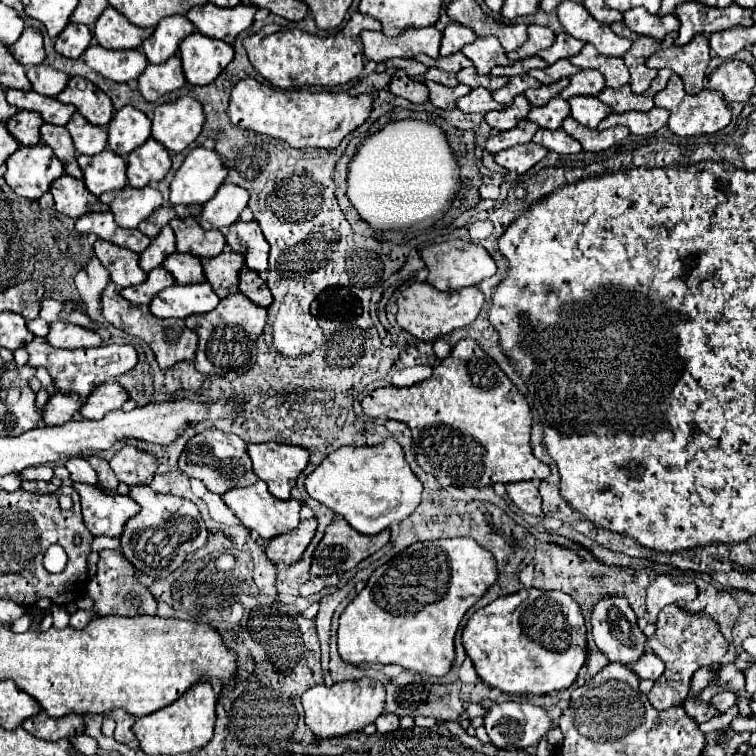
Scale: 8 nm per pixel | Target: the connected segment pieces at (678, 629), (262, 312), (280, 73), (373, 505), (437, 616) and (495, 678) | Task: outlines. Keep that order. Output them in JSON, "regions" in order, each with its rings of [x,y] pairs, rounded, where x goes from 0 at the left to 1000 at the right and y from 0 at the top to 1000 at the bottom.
{"regions":[[[[885,799],[872,810],[869,833],[861,844],[856,844],[856,854],[880,876],[880,889],[858,915],[858,929],[869,939],[880,939],[906,926],[914,913],[914,897],[927,881],[948,881],[955,876],[964,852],[954,839],[951,825],[940,815]]],[[[319,386],[303,389],[290,399],[284,410],[274,415],[250,418],[245,429],[263,444],[258,487],[266,495],[279,495],[279,497],[300,497],[303,492],[313,497],[324,495],[337,484],[337,452],[348,442],[351,426],[353,426],[353,410],[337,405]]],[[[470,16],[454,40],[433,50],[414,48],[393,37],[364,40],[364,32],[356,32],[340,45],[324,50],[321,61],[335,90],[364,116],[382,119],[398,114],[451,114],[472,103],[483,90],[478,56],[480,40],[504,40],[504,29],[478,16]]],[[[512,579],[509,585],[499,590],[451,590],[448,595],[438,598],[403,635],[403,648],[411,659],[422,661],[433,672],[438,672],[443,680],[456,685],[472,704],[493,709],[501,706],[504,701],[515,698],[520,690],[530,690],[538,685],[557,664],[557,638],[552,630],[544,624],[533,595],[525,582]]],[[[591,712],[546,720],[536,730],[501,749],[491,759],[485,775],[454,807],[446,844],[448,865],[462,878],[525,878],[552,892],[589,894],[599,881],[599,847],[610,817],[655,767],[657,749],[652,733],[639,728],[623,712]]],[[[694,778],[694,780],[681,783],[681,786],[660,788],[660,794],[655,794],[647,802],[631,807],[612,831],[612,854],[615,854],[618,868],[626,873],[626,881],[631,886],[634,897],[639,902],[644,902],[647,907],[660,910],[668,918],[684,918],[684,921],[689,921],[689,918],[710,918],[710,921],[716,921],[716,918],[726,918],[726,915],[734,915],[734,913],[750,913],[763,899],[766,886],[771,884],[774,870],[776,870],[776,844],[774,844],[774,839],[776,839],[776,833],[774,833],[774,820],[771,820],[769,804],[753,786],[747,786],[747,783],[721,783],[721,780],[710,780],[710,778]]]]}

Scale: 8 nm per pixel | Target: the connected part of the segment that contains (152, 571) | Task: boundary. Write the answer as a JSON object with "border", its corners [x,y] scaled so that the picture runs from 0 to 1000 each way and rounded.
{"border":[[[173,643],[171,656],[187,669],[184,680],[168,688],[157,709],[163,735],[200,765],[218,765],[234,754],[250,733],[274,717],[274,698],[253,661],[234,659],[226,653],[208,653],[200,643]]]}

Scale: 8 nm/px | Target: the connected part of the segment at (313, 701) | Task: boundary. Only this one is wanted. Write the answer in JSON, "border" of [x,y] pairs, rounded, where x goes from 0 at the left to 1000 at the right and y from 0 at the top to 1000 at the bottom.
{"border":[[[478,897],[467,902],[448,902],[440,907],[414,907],[398,921],[403,937],[403,958],[422,976],[446,976],[467,968],[478,968],[485,958],[493,958],[509,937],[509,910],[501,899]]]}

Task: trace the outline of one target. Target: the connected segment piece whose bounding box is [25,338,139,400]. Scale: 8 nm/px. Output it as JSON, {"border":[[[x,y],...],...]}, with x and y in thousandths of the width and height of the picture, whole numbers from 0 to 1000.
{"border":[[[44,447],[44,452],[38,452],[36,458],[38,466],[38,479],[36,484],[44,487],[62,487],[62,492],[70,500],[70,508],[78,519],[99,519],[104,521],[110,529],[118,524],[118,519],[142,505],[144,500],[155,500],[171,489],[176,489],[181,484],[181,463],[173,455],[157,458],[157,455],[144,455],[128,458],[128,460],[104,460],[104,463],[75,463],[70,458],[65,458],[65,452],[60,447]]]}

